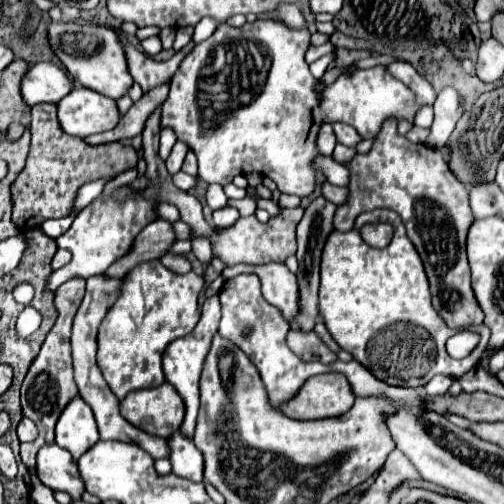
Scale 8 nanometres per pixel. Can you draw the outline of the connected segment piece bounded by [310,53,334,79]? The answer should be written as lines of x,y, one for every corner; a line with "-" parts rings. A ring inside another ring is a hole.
328,53
328,55
324,55
324,57
320,57
318,61
314,61
312,65
310,65
310,71
312,71
312,75
316,77
316,79
320,79
322,75
324,75
324,71
326,71
326,67
330,65
334,61
334,53

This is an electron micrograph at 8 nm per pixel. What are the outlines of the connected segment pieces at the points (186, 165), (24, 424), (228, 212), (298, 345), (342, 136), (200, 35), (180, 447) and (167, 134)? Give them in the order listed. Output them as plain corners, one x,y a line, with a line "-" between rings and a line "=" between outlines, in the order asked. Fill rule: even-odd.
192,150
188,151
188,153
184,159
181,170
192,176
197,176
198,164
197,164
196,156
=
22,417
20,423
18,423
18,437
20,437
20,441
34,441
36,435
38,435
38,431
36,431
36,425
32,423
32,419
=
225,207
212,213
213,224
215,227
230,227
240,218
239,211
234,207
-
237,214
239,217
232,216
-
233,217
233,218
232,218
=
290,329
286,343
302,361
322,361
324,365
330,365
338,359
338,355
328,349
328,345
316,335
316,331
=
332,123
332,127
334,127
334,133
336,133
338,141
344,143
344,145
354,147
360,141
360,135
356,135
356,129
354,127
350,127
346,123
=
202,19
202,23
198,23
196,29
194,29
194,37
192,37
192,41
194,41
194,43
200,43
200,41
208,39
208,37
214,33
216,27
218,27
218,25
216,25
212,19
=
176,433
172,439
172,473
186,477
190,481
202,481
204,479
204,455
200,449
184,439
180,433
=
162,127
160,129
160,157
166,159
170,155
172,145
176,143
176,133
170,127

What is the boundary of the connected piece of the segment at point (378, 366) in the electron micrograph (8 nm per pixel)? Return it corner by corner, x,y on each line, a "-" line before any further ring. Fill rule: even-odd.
390,209
362,213
352,231
334,231
328,237
322,253
318,307
334,341
370,369
374,377
398,387
422,387
434,375
458,379
480,363
490,341
490,331
482,323
482,329
472,329
482,335
482,345
478,345
466,361
452,359
446,353
446,339
452,337
456,329
450,329
432,307
432,293
422,259
408,239
400,215
-
374,221
386,221
394,227
394,237
384,249
366,245
360,235
362,225

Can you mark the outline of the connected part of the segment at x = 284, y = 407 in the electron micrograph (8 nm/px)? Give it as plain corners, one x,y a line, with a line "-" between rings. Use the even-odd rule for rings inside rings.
322,373
306,379
300,391
280,405
280,411
292,419
322,419
346,413
352,407
352,403
354,403
354,393
348,379
342,373

